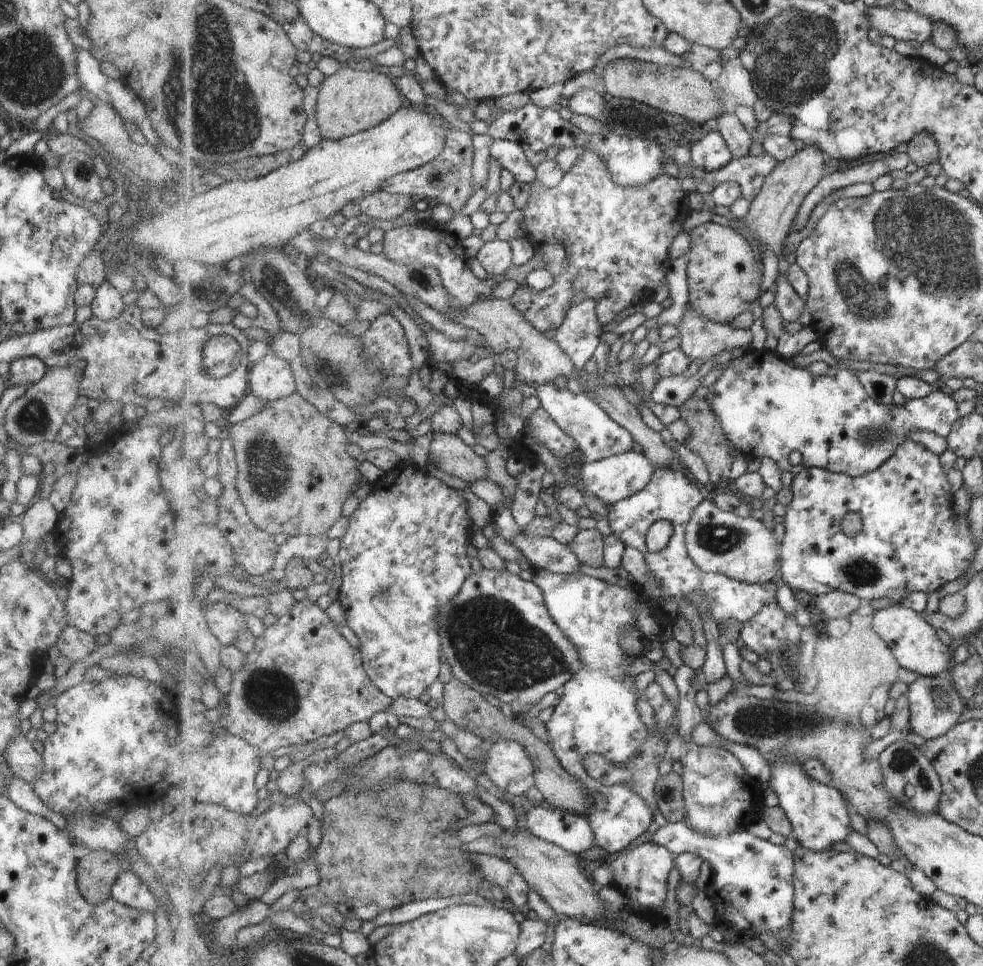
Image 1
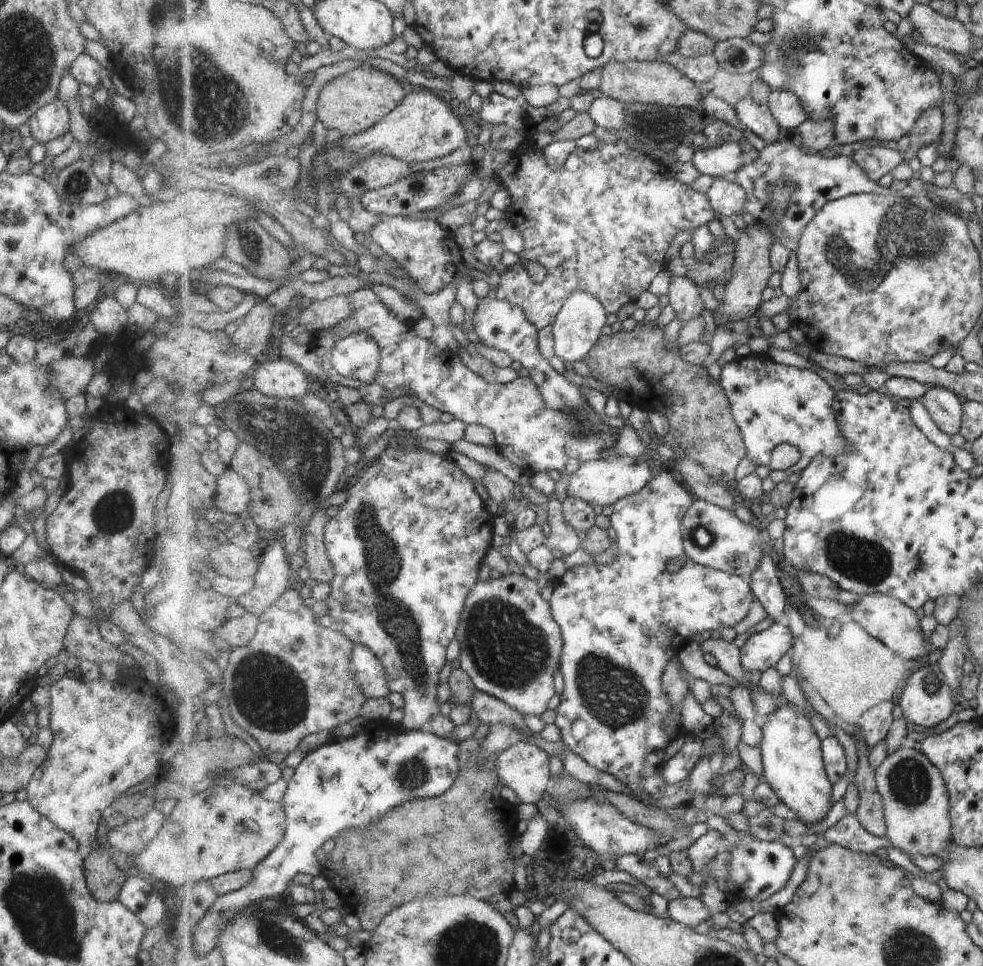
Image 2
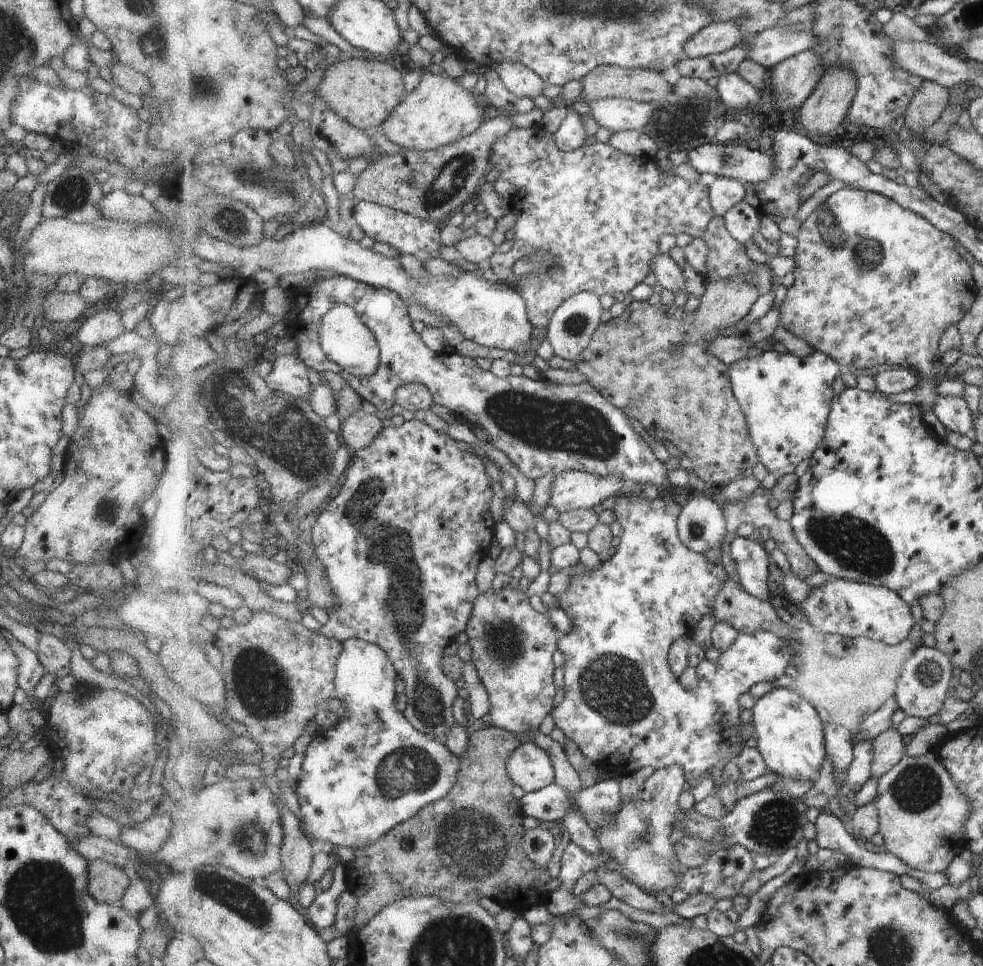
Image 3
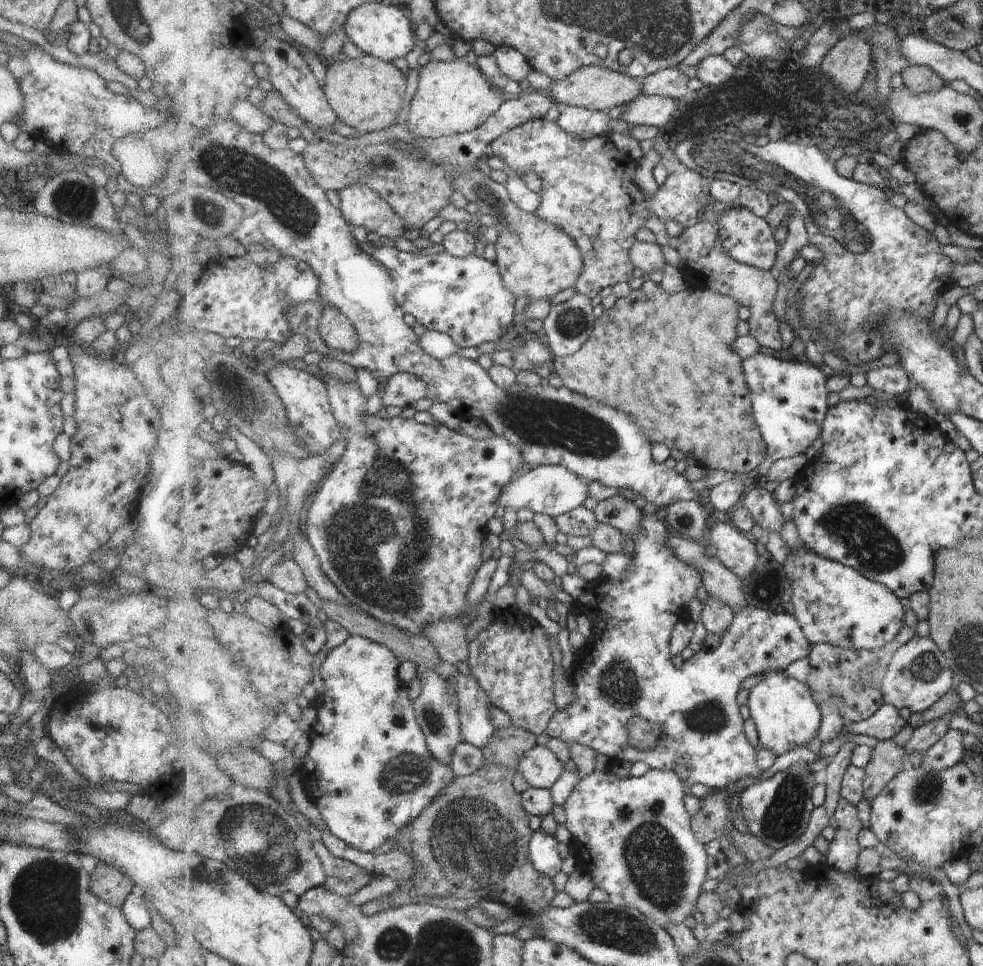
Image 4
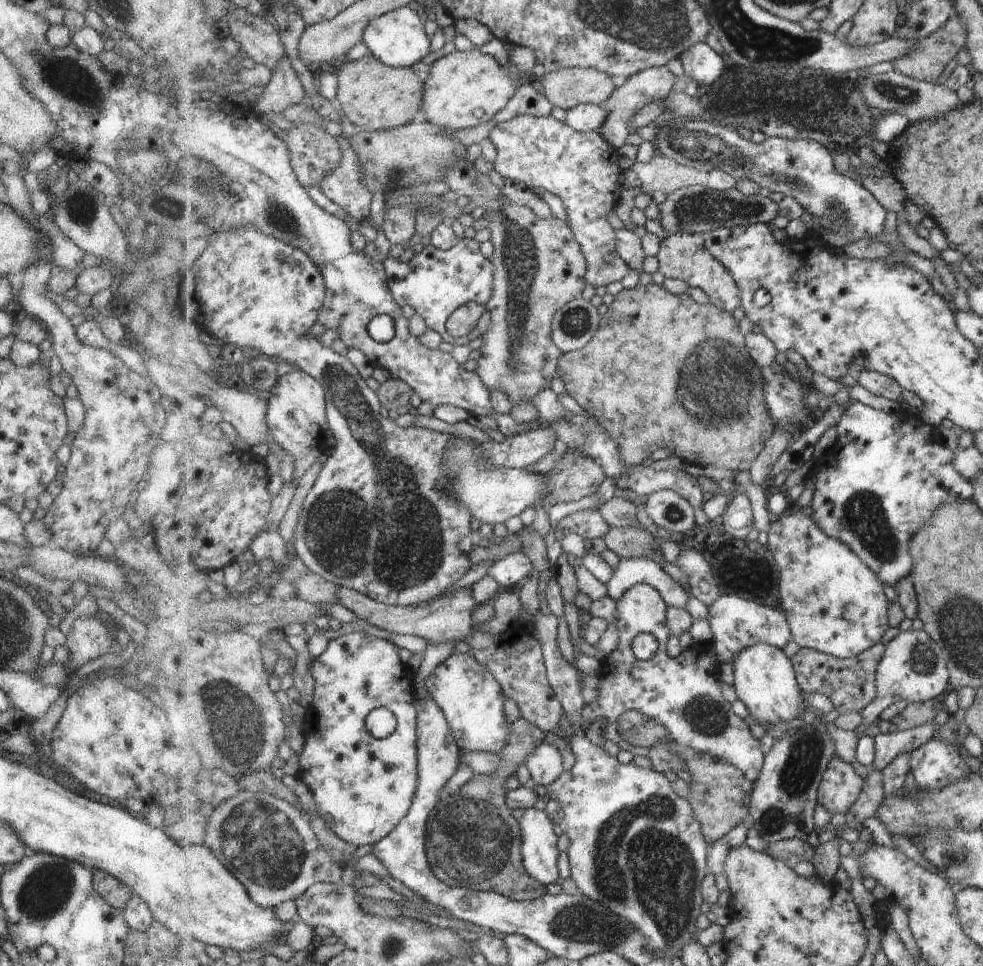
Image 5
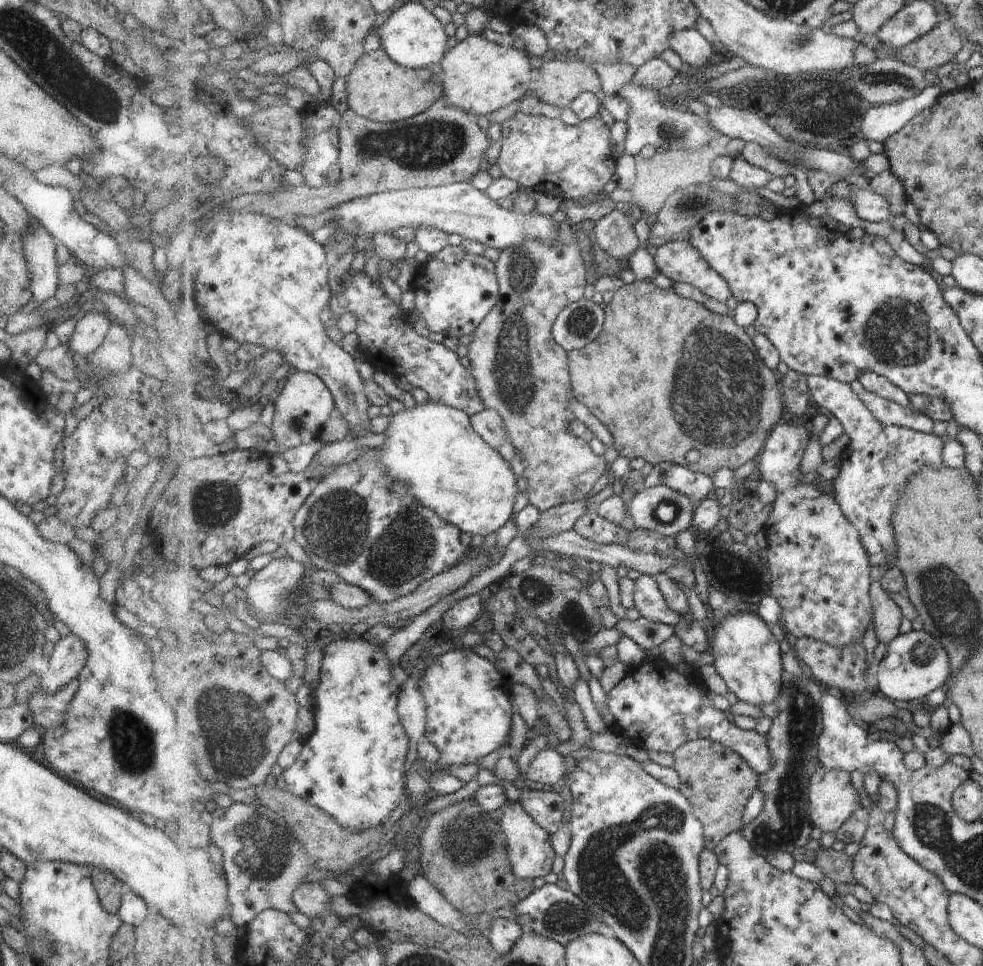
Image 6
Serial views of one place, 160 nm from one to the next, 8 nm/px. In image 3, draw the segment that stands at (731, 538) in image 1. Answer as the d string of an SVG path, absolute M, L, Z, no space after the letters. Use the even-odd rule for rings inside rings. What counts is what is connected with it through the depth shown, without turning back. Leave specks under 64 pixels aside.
M692 497L681 509L678 526L681 540L692 551L707 554L713 548L728 548L725 513L711 498Z

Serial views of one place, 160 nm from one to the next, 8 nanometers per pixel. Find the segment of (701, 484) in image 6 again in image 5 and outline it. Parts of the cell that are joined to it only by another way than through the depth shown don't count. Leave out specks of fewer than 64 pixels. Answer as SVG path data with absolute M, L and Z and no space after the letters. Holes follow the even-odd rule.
M585 412L585 415L580 413L572 414L567 413L565 418L557 420L557 422L552 422L547 426L548 428L553 428L557 432L557 444L553 448L553 452L549 452L543 460L537 466L537 472L542 475L547 474L555 462L561 462L567 454L571 452L579 452L579 454L584 456L591 456L595 458L597 462L604 467L605 474L616 483L616 486L623 489L631 489L631 491L637 493L638 496L649 497L651 494L659 492L659 490L670 489L676 491L677 494L683 496L683 498L688 499L689 503L696 509L697 516L696 522L699 526L709 526L712 524L707 518L707 515L704 514L705 507L705 492L699 484L699 480L695 476L691 476L684 472L682 469L673 469L673 470L653 470L653 468L643 468L643 466L627 466L627 462L621 456L621 448L617 444L616 440L612 438L612 435L609 434L601 424L599 420L592 416L589 413Z

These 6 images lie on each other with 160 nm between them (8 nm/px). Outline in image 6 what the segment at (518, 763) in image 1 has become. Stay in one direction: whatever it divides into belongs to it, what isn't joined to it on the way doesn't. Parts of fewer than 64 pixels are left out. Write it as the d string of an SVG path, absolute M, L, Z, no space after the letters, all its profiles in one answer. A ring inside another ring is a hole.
M553 748L540 751L526 768L523 777L547 786L560 785L565 776L565 758Z

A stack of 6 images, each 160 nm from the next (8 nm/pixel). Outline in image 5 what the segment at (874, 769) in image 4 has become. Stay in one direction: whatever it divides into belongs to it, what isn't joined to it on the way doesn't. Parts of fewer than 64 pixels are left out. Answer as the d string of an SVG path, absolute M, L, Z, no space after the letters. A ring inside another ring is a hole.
M875 766L868 768L868 775L864 782L865 788L861 792L856 805L845 815L845 820L847 820L845 824L848 828L860 829L863 826L863 820L875 817L877 810L881 808L881 804L886 800L881 770L877 770Z

